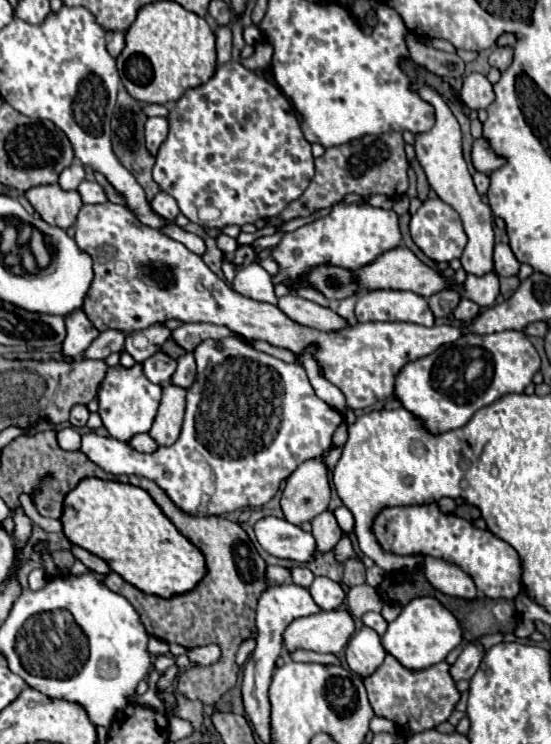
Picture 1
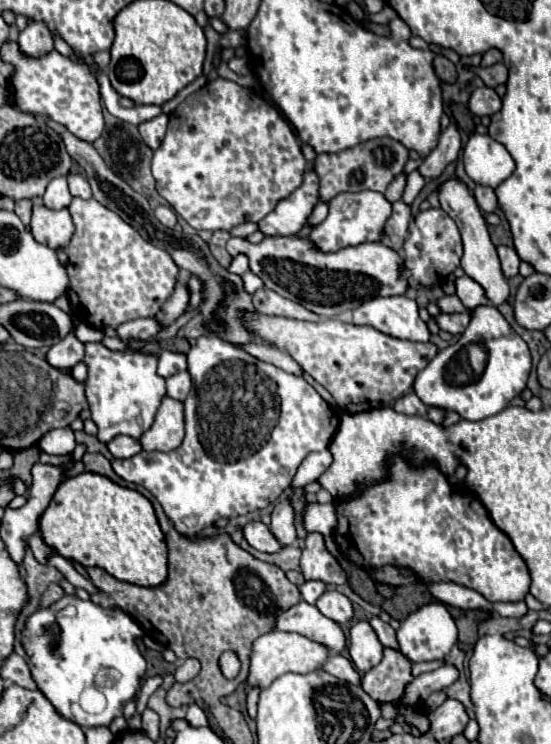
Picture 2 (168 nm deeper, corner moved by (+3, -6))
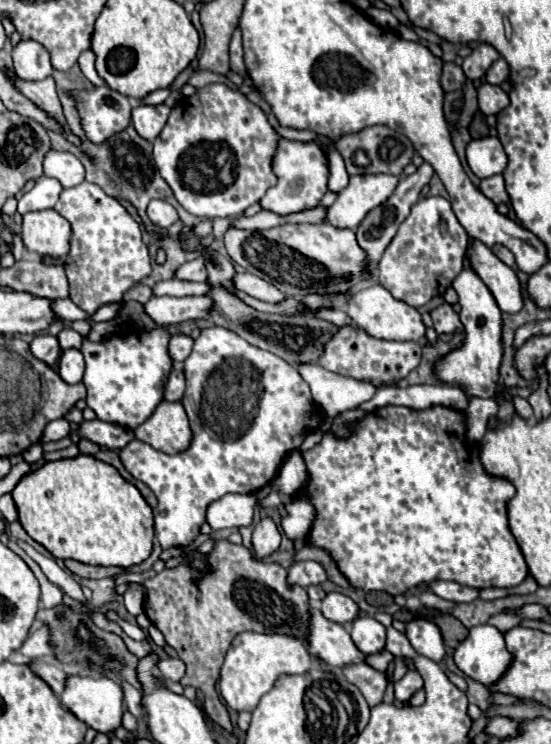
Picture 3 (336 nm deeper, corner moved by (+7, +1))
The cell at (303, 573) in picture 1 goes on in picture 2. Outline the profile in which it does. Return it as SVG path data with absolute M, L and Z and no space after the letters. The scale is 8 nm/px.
M306 581L302 587L300 587L300 593L302 593L302 599L306 603L316 603L316 599L326 591L326 585L322 581Z

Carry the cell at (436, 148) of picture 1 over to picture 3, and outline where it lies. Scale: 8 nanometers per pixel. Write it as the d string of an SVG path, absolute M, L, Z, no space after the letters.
M472 240L466 248L466 260L478 278L488 286L502 312L518 312L522 308L520 282L512 268L508 268L484 242Z

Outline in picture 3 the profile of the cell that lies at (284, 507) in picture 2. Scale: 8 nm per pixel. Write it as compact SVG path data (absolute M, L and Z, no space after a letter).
M264 516L252 534L252 552L256 558L268 558L280 548L282 534L270 516Z

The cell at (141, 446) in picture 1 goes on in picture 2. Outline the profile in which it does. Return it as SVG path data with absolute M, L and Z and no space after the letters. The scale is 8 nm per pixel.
M118 435L116 439L110 439L106 443L106 447L112 453L112 457L116 457L116 459L128 459L142 451L140 441L134 437L128 437L128 435Z

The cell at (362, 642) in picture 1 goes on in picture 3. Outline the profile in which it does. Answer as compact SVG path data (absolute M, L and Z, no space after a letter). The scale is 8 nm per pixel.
M358 616L352 624L352 640L362 654L376 654L384 650L386 628L370 616Z

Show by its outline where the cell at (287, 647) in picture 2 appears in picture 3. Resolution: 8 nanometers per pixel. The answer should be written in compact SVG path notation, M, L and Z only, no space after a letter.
M242 632L234 638L220 676L220 694L228 708L232 710L248 710L252 712L260 698L272 690L276 678L280 674L304 674L312 668L312 656L308 648L294 636L284 634L258 634L258 632Z

